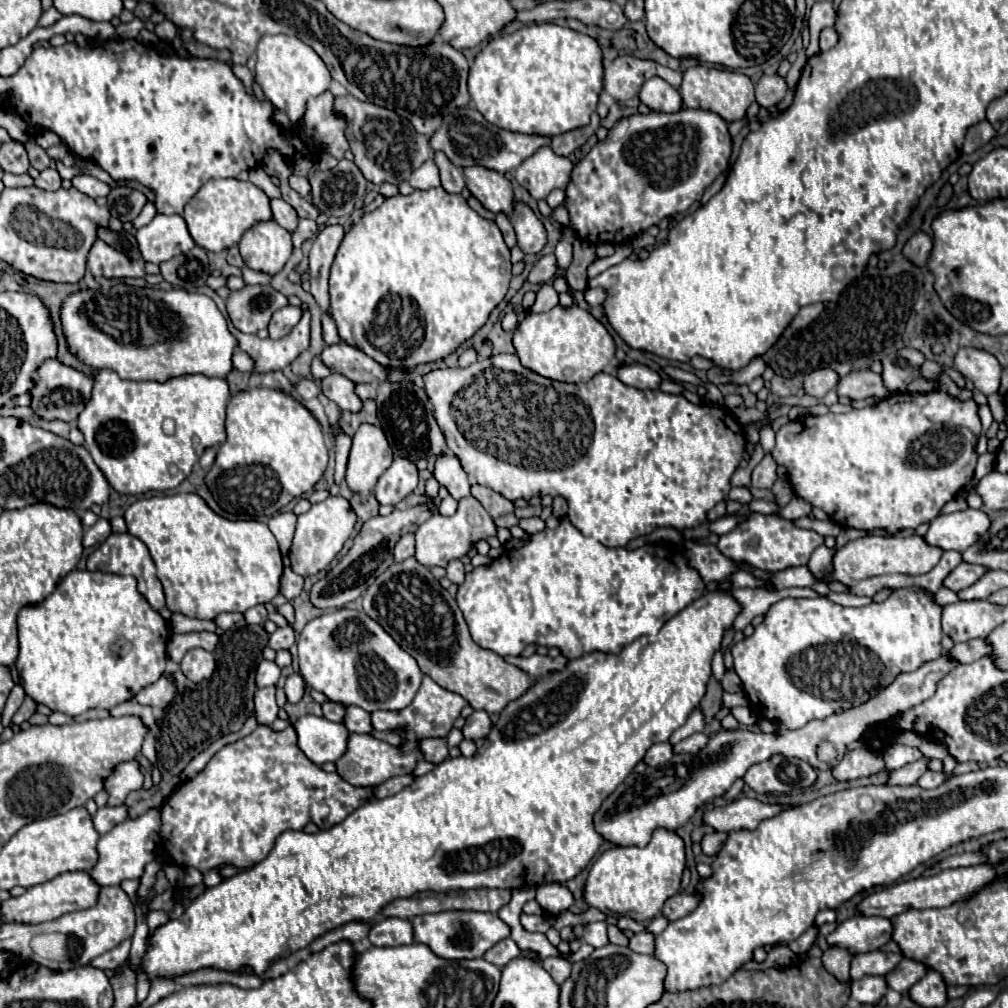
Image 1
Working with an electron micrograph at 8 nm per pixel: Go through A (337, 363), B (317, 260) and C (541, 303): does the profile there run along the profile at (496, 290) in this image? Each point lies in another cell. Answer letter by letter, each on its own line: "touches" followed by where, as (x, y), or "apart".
A: touches (365, 353)
B: touches (329, 272)
C: apart

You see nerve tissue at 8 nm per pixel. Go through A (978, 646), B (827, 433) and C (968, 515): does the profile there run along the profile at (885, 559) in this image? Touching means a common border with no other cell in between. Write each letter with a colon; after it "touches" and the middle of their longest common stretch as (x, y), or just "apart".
A: apart
B: touches (898, 532)
C: touches (932, 544)

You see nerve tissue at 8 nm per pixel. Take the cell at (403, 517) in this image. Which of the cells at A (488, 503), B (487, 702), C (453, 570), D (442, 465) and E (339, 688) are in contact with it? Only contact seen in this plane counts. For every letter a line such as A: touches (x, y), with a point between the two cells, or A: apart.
A: apart
B: touches (375, 578)
C: apart
D: apart
E: touches (337, 607)

